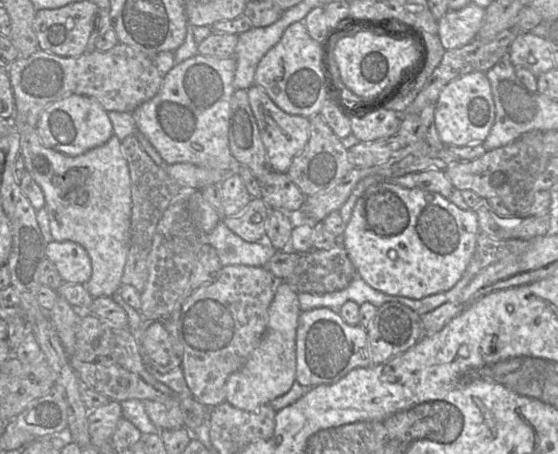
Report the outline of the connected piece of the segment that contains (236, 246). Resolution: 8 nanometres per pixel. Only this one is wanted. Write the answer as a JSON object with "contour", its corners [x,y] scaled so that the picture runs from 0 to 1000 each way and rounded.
{"contour":[[[396,487],[380,511],[362,518],[362,531],[387,551],[400,588],[418,584],[471,588],[496,557],[489,544],[441,533]]]}

